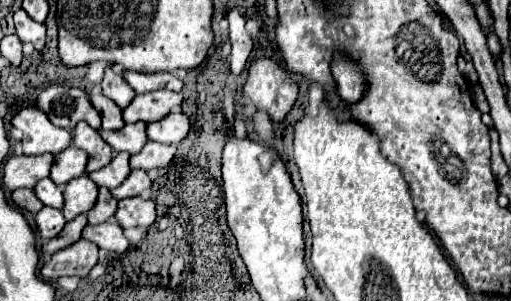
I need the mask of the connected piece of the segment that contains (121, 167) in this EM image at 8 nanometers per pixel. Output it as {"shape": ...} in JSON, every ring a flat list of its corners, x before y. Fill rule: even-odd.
{"shape":[[117,152,115,158,111,160,111,164,107,164,105,168,101,168,101,170,97,170,97,172,91,172,89,178,91,178,97,186,105,186,105,188,113,190,113,188,117,188,117,186,131,174,129,158,131,158,129,152]]}

